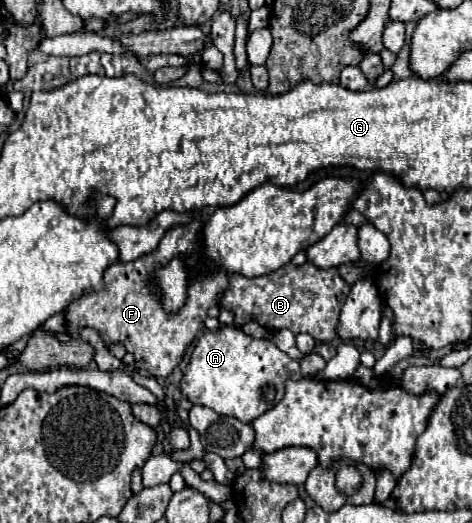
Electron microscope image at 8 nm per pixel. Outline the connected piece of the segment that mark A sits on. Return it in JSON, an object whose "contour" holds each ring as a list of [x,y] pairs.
{"contour":[[[222,325],[198,339],[184,369],[180,391],[192,405],[210,407],[218,415],[250,423],[280,403],[288,379],[302,379],[298,361],[290,359],[270,339],[254,339],[234,325]]]}

